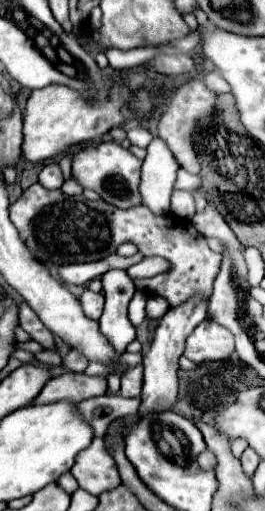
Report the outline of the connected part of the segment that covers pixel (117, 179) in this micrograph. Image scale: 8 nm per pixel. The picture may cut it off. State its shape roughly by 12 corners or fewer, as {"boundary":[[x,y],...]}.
{"boundary":[[114,141],[72,155],[72,177],[120,209],[140,205],[142,161]]}

